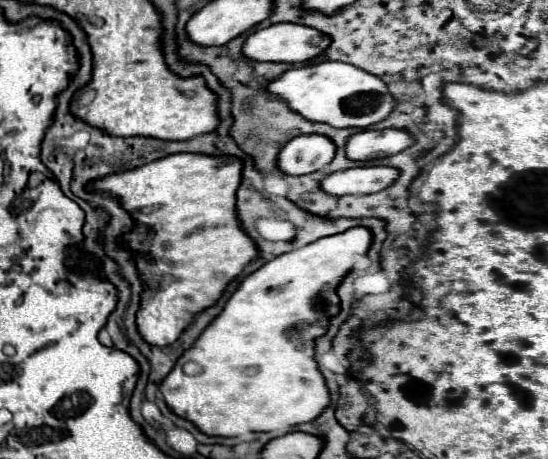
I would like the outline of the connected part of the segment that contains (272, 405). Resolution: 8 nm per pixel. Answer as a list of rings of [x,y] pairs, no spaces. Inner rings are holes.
[[[351,228],[343,234],[327,236],[281,254],[249,274],[225,302],[223,310],[199,334],[195,344],[183,352],[173,370],[161,380],[159,392],[173,414],[193,422],[207,436],[223,438],[235,438],[247,432],[273,432],[313,422],[329,406],[329,390],[313,358],[315,338],[325,334],[327,318],[339,312],[339,298],[335,294],[339,280],[353,268],[357,256],[367,254],[369,244],[371,232],[367,228]],[[293,324],[299,324],[299,330],[287,340],[285,332],[291,330]]]

